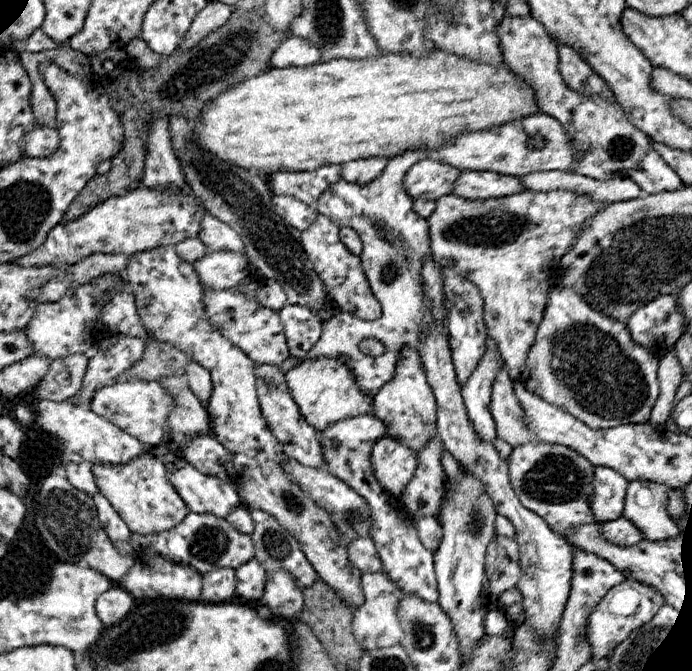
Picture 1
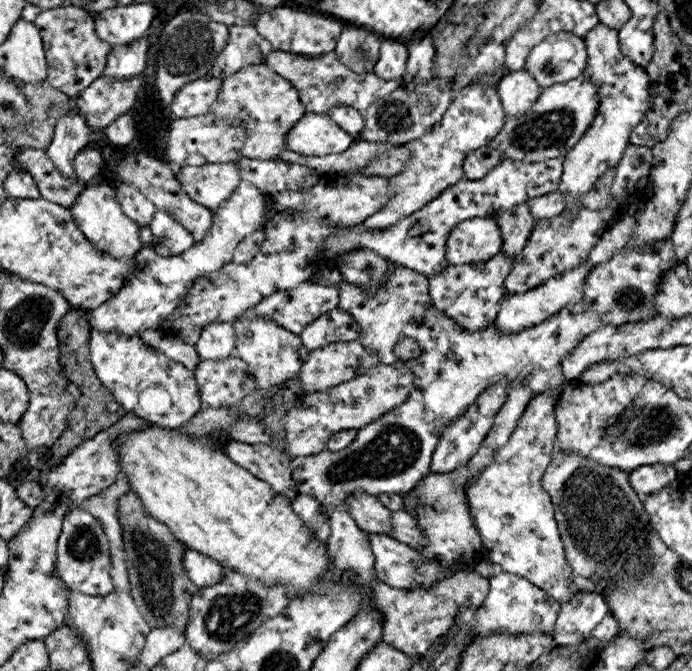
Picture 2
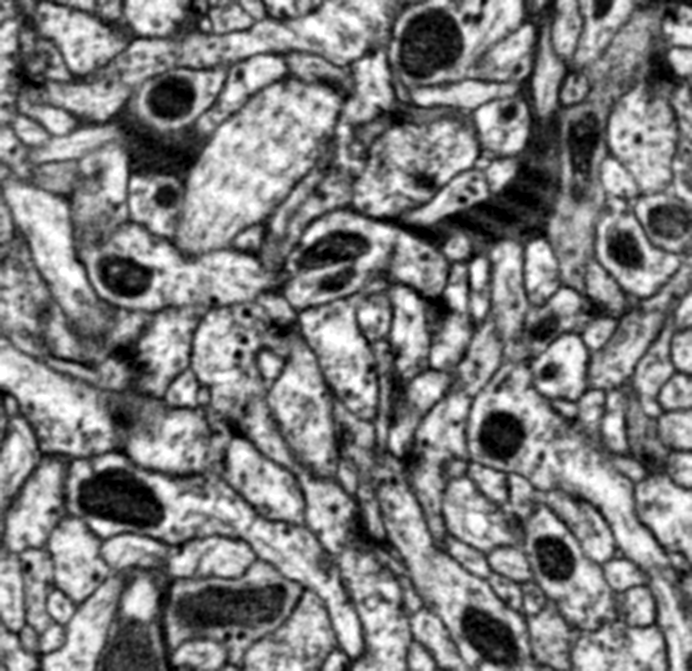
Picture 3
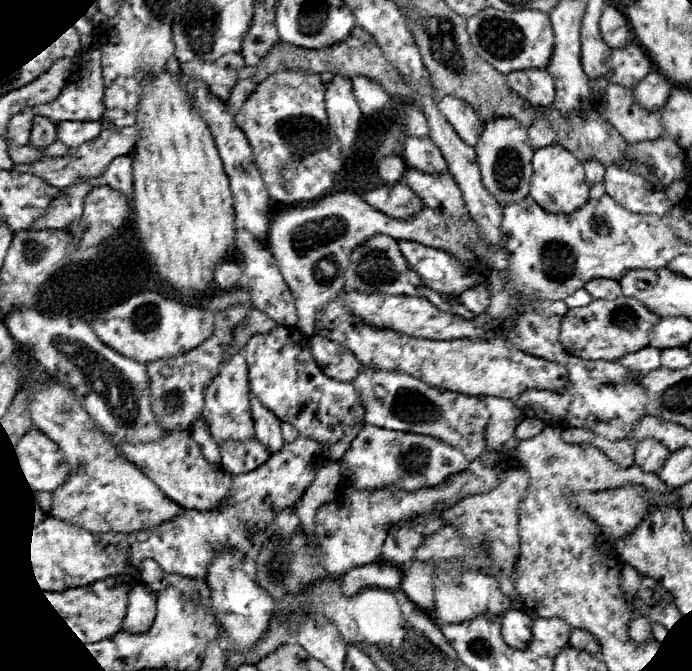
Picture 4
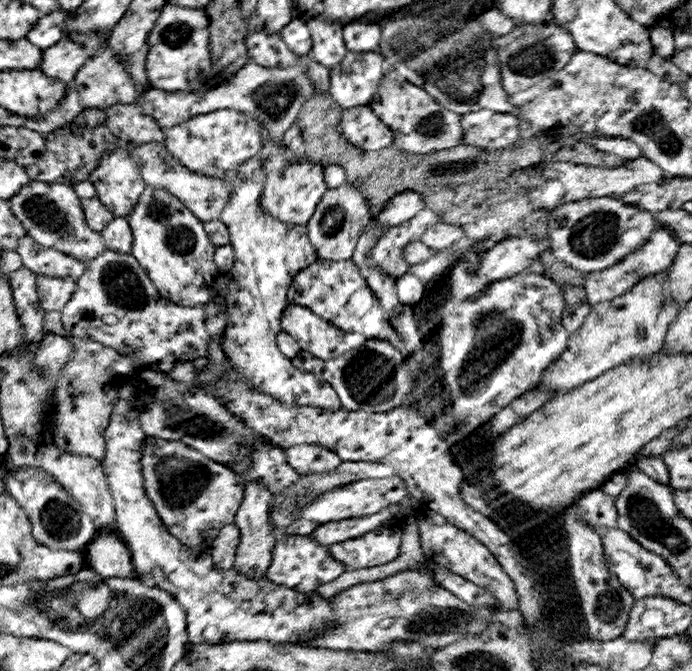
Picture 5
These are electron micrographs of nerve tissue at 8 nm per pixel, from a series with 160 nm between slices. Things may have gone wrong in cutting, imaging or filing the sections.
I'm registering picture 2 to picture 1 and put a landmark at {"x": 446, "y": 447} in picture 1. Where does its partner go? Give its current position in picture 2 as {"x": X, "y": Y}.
{"x": 511, "y": 290}

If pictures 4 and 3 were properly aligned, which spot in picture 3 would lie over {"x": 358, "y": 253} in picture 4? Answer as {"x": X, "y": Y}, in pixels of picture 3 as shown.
{"x": 364, "y": 290}

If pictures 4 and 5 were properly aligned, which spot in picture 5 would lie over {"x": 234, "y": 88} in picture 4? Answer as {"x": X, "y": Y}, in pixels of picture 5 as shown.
{"x": 591, "y": 342}

